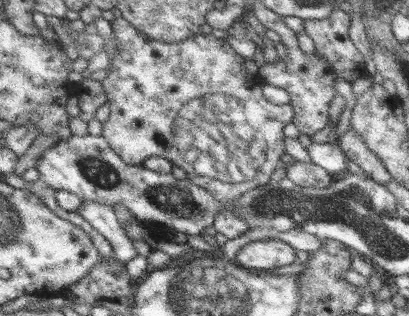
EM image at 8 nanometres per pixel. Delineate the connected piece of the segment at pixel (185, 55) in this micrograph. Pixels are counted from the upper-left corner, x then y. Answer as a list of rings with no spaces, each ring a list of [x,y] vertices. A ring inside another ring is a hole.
[[[121,16],[111,20],[110,27],[117,46],[108,60],[109,73],[100,81],[109,102],[109,117],[101,124],[102,139],[127,166],[140,166],[145,159],[159,157],[183,169],[186,178],[218,202],[219,215],[212,222],[215,231],[228,240],[241,236],[248,227],[229,210],[228,203],[271,180],[283,159],[283,127],[292,121],[293,108],[289,103],[272,104],[263,97],[261,77],[245,69],[244,58],[225,39],[197,33],[187,39],[163,43],[139,33]],[[176,68],[183,71],[181,77],[174,75]]]

